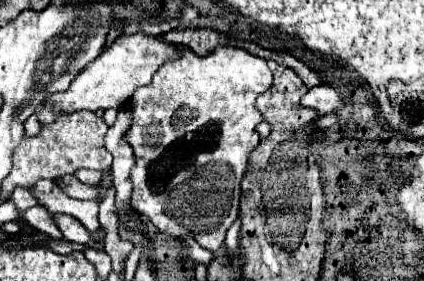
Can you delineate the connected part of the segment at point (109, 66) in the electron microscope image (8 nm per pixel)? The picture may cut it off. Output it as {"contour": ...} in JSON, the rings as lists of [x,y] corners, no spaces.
{"contour":[[[143,33],[119,37],[91,65],[87,65],[83,71],[79,71],[79,75],[75,75],[75,79],[71,81],[67,91],[53,93],[41,105],[41,111],[37,111],[35,115],[41,125],[49,125],[59,115],[73,113],[79,109],[89,109],[89,111],[121,109],[137,87],[151,83],[151,77],[159,69],[159,63],[163,63],[167,59],[175,59],[175,57],[177,57],[175,49],[169,43],[161,41],[159,37],[147,37]]]}

